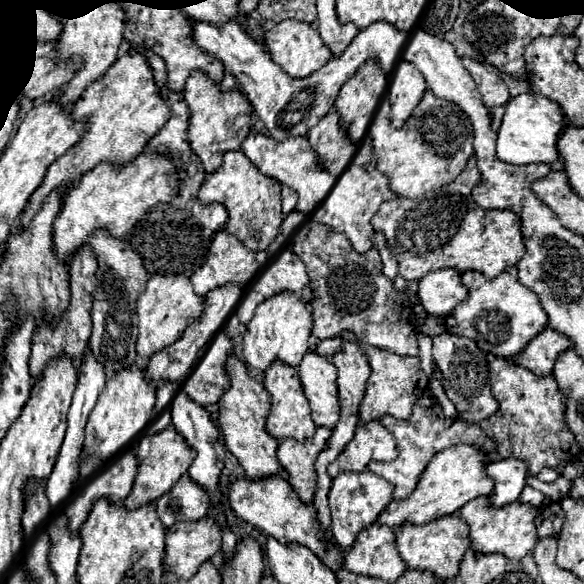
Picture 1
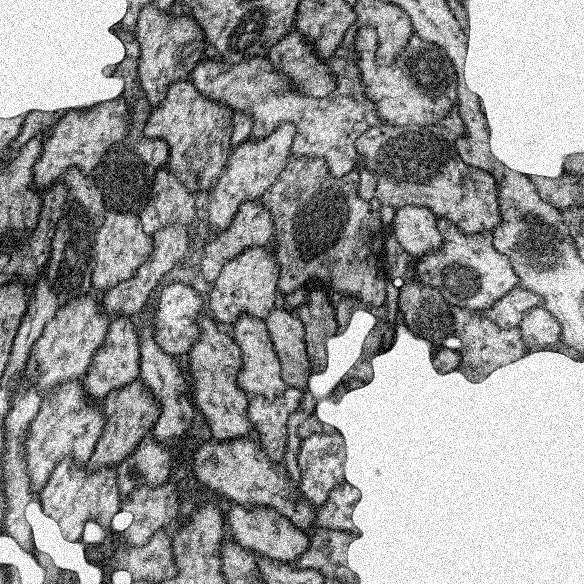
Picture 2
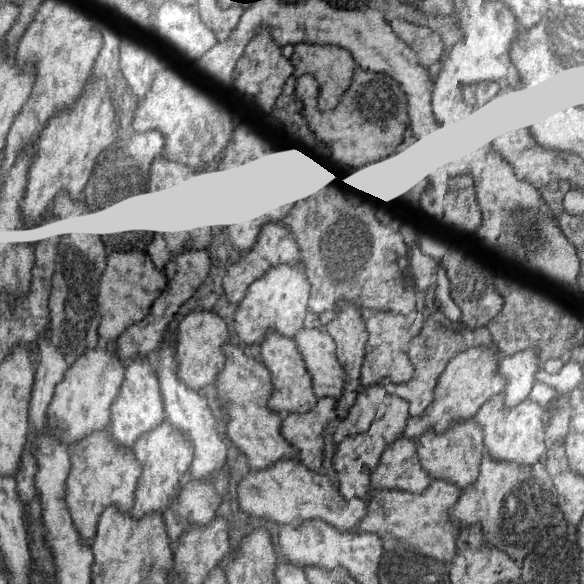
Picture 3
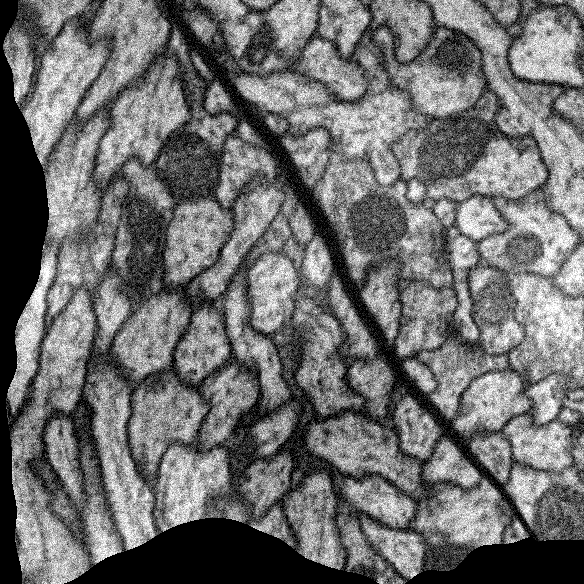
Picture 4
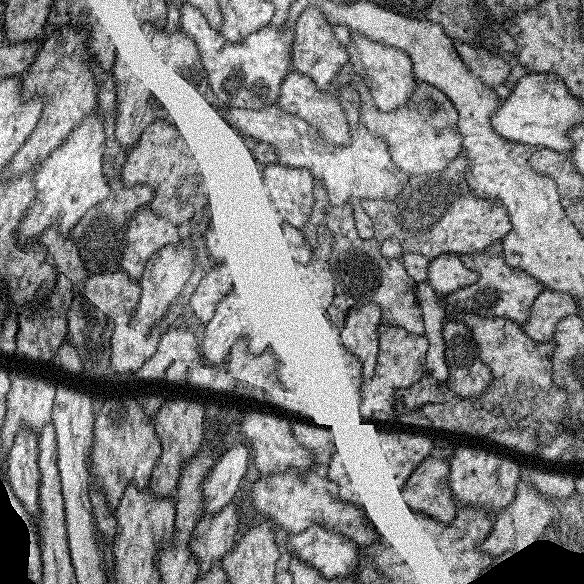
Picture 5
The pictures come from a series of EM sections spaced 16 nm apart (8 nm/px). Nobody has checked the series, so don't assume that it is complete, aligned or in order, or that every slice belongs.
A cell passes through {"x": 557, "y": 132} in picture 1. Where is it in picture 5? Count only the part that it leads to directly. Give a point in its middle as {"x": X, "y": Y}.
{"x": 541, "y": 115}

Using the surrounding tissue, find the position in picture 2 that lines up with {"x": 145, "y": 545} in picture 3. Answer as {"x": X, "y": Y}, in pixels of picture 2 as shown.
{"x": 94, "y": 497}

